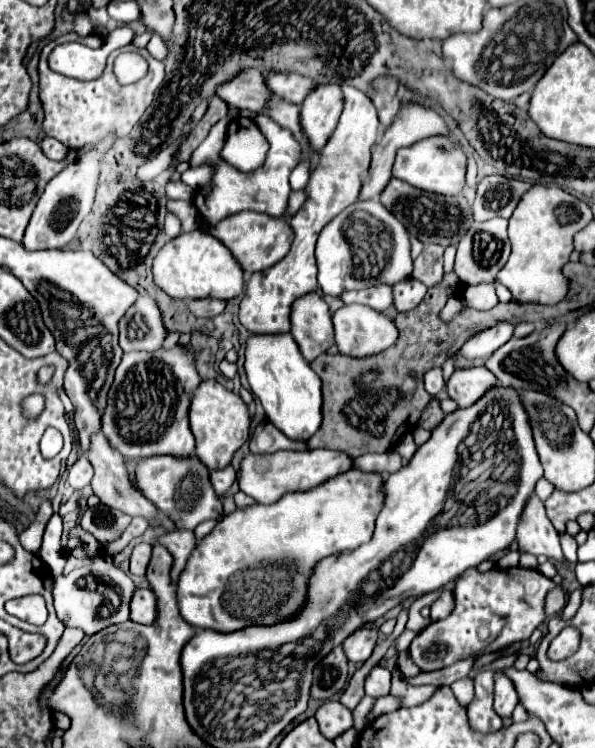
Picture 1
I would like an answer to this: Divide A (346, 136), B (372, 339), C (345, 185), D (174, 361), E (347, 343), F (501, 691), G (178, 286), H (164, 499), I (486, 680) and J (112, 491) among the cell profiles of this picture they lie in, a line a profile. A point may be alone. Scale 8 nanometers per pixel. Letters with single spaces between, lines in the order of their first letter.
A C
B E
D
F
G
H
I
J

